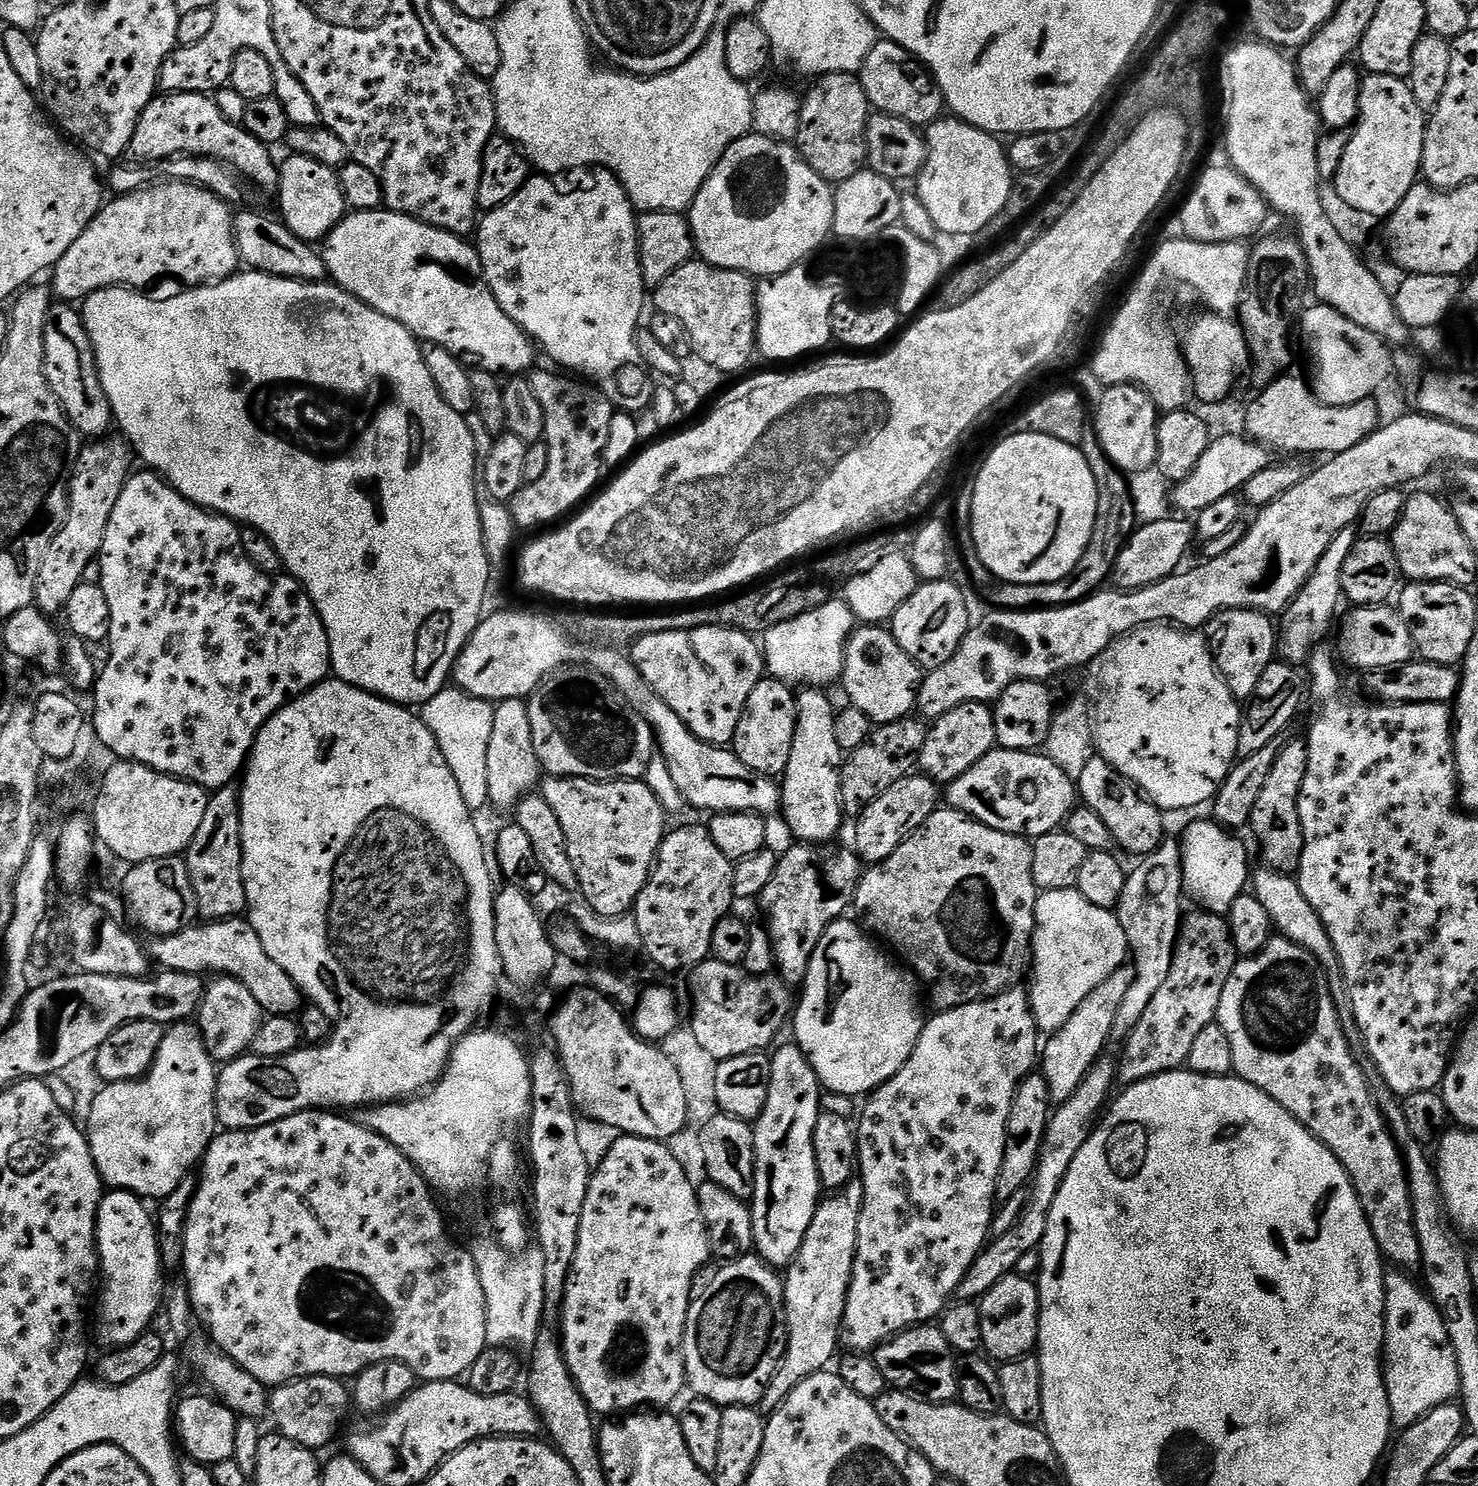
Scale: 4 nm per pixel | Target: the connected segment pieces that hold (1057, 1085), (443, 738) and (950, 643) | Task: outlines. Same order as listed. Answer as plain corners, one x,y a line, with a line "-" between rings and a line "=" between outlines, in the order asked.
1127,971
1113,973
1097,988
1090,990
1090,994
1086,994
1082,1006
1070,1014
1070,1022
1066,1022
1062,1030
1051,1033
1045,1039
1048,1040
1045,1044
1043,1041
1038,1068
1046,1078
1046,1086
1050,1086
1050,1094
1057,1105
1067,1102
1074,1090
1082,1086
1082,1078
1086,1078
1096,1061
1105,1055
1104,1047
1112,1040
1114,1018
1118,1018
1118,1006
1122,1006
1122,998
1126,998
1126,990
1130,990
1131,981
1132,977
=
455,686
444,688
419,709
418,715
424,725
434,734
454,782
462,793
462,802
473,810
489,807
490,786
487,782
486,753
490,751
490,734
494,731
495,707
482,698
474,698
=
946,579
921,583
916,593
898,606
890,621
890,631
898,646
902,646
912,661
924,670
950,662
968,630
966,599
958,586

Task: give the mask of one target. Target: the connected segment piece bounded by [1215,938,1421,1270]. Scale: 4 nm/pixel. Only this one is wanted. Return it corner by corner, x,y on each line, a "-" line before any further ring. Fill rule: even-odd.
1273,938
1252,956
1237,959
1228,973
1226,986
1222,986
1222,1002
1218,1002
1215,1023
1220,1024
1222,1030
1226,1030
1226,1038
1230,1038
1230,1051
1234,1053
1233,1073
1270,1094
1278,1106
1290,1110
1290,1114
1294,1114
1294,1118
1298,1118
1298,1122
1302,1122
1302,1126
1306,1126
1310,1134
1321,1140
1336,1155
1338,1162
1342,1162
1362,1202
1370,1230
1374,1230
1380,1255
1397,1269
1419,1269
1420,1246
1414,1230
1404,1154
1384,1121
1361,1061
1356,1061
1357,1053
1340,1025
1337,1001
1332,997
1329,981
1324,979
1326,973
1311,952
1289,940

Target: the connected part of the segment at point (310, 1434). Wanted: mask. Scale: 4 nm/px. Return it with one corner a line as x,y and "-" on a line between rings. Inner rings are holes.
304,1376
300,1380
292,1380
288,1384
273,1387
270,1392
270,1420
276,1423
275,1431
281,1436
290,1438
304,1448
321,1450
336,1436
336,1431
344,1424
348,1416
348,1407
354,1404
354,1396
343,1379
334,1376

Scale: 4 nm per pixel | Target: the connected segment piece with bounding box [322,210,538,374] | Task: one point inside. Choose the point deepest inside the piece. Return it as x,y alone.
429,280

